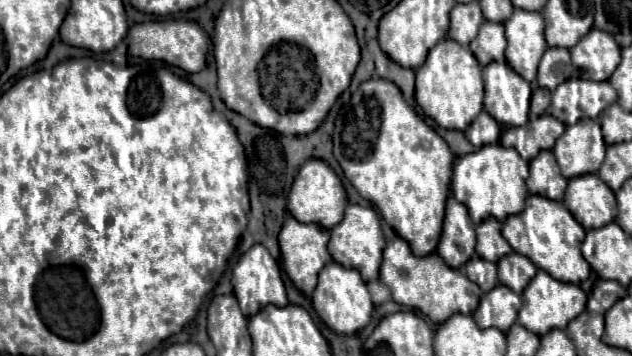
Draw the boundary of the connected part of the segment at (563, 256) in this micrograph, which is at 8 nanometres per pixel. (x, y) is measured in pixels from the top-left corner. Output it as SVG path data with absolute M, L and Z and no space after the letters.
M531 195L527 199L527 207L519 215L511 215L503 223L503 237L509 245L529 257L539 269L547 271L551 277L567 283L581 283L589 277L591 267L581 255L581 243L585 237L585 229L573 219L567 207L559 201L551 201L541 195Z

